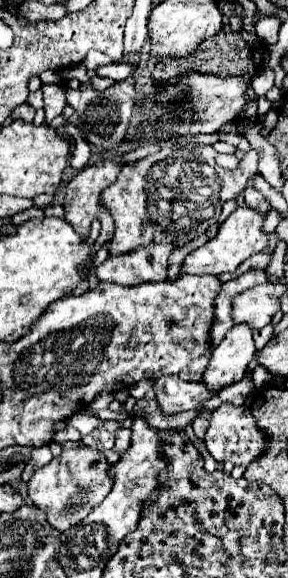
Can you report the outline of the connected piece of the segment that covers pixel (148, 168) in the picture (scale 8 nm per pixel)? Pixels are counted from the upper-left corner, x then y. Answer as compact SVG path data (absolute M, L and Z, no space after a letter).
M168 140L158 154L126 164L118 180L108 186L100 198L116 224L114 238L108 242L108 252L112 256L126 254L152 242L178 242L178 246L184 246L200 234L206 234L206 230L218 222L214 218L220 214L222 204L226 200L236 200L246 188L246 182L258 172L258 154L254 149L246 153L235 174L216 168L214 156L216 152L212 146L190 148L180 140Z

